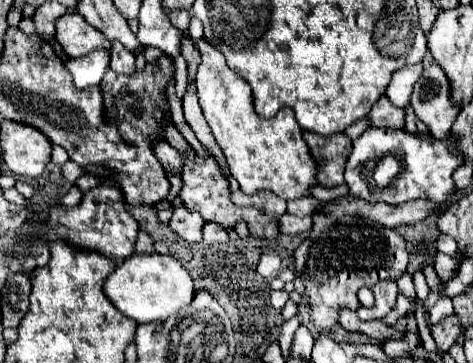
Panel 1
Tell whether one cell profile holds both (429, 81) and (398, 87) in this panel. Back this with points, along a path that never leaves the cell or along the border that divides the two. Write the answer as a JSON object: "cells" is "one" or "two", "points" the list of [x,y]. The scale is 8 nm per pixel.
{"cells":"two","points":[[409,103],[412,92],[414,92],[414,84],[422,76],[425,64]]}

